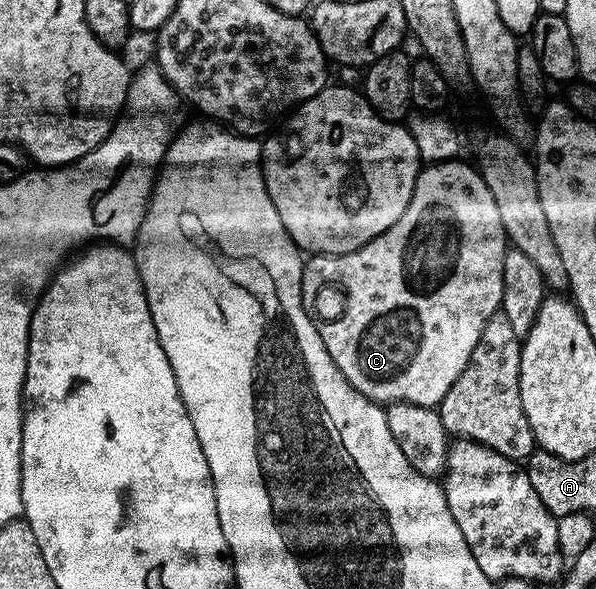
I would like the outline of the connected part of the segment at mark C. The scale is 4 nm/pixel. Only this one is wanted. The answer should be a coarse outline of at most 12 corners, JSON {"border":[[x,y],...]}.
{"border":[[475,166],[312,255],[304,308],[352,388],[439,408],[510,244]]}

